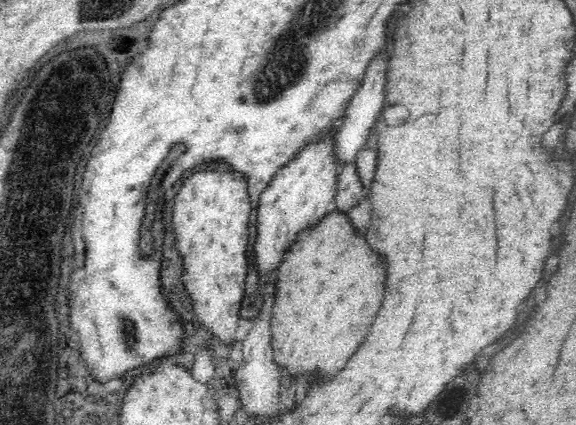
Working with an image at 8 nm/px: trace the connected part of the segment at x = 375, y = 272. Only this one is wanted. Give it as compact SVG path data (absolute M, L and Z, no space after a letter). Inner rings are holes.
M358 162L344 164L338 176L337 207L324 213L318 221L298 229L294 241L284 249L282 261L276 265L278 293L273 307L272 345L275 363L287 367L290 374L308 372L308 379L314 369L321 369L326 377L338 373L346 365L351 355L358 349L370 331L370 323L378 313L382 303L382 293L386 289L386 269L388 263L378 249L366 241L367 234L360 233L346 212L366 197L365 187L360 179Z

